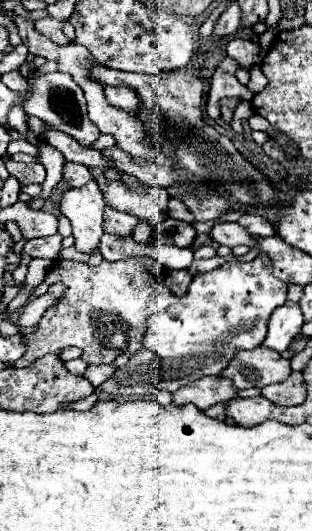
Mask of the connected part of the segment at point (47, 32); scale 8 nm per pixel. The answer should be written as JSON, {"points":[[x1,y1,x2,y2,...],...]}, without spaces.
{"points":[[46,16,46,18,42,18,42,20,38,20,38,22,34,24,34,30,40,32,40,34,44,34,46,38,50,38,52,42,68,44,68,40,66,40,66,36,64,36,64,32,62,32,62,20,56,20,56,18]]}

